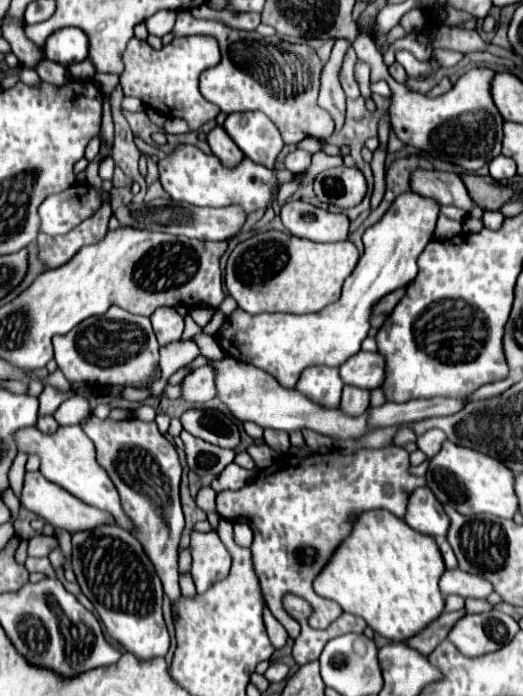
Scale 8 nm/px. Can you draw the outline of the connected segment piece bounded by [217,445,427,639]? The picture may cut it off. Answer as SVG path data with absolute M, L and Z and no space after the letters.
M393 445L383 447L383 449L363 449L363 451L359 451L355 455L347 455L347 457L333 455L333 453L317 455L317 457L305 459L305 461L299 461L293 455L279 455L271 467L261 469L259 475L255 477L255 481L251 481L243 489L217 493L217 511L221 513L221 517L227 517L237 523L247 523L251 527L251 531L255 535L253 545L251 545L253 567L259 577L261 591L265 595L265 603L267 603L269 611L273 613L273 617L287 629L291 639L295 639L299 635L301 627L285 611L283 597L287 593L293 593L293 595L305 599L313 607L313 613L309 617L309 625L313 629L327 629L337 617L341 617L343 609L337 603L319 597L313 591L313 581L325 569L325 565L329 563L329 559L333 557L337 547L345 541L345 537L349 537L349 531L353 531L353 521L361 513L375 511L375 509L387 509L395 517L403 519L411 493L417 487L427 485L427 481L423 477L413 475L409 471L409 467L411 467L409 453L405 449L393 447Z

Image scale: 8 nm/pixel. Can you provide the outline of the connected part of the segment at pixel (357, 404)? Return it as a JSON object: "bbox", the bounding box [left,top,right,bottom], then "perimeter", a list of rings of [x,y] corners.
{"bbox":[339,385,371,415],"perimeter":[[[345,385],[345,389],[343,389],[343,399],[341,399],[339,409],[341,409],[343,413],[349,413],[349,415],[361,415],[361,413],[367,411],[369,401],[371,401],[371,391],[357,389],[357,387],[353,387],[353,385]]]}

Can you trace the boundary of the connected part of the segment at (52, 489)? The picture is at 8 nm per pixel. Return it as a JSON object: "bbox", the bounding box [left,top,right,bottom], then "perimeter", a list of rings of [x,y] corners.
{"bbox":[21,471,113,533],"perimeter":[[[27,471],[25,473],[25,483],[23,483],[23,493],[21,493],[21,505],[27,507],[29,511],[37,513],[39,517],[43,517],[47,523],[51,523],[53,527],[63,527],[69,533],[75,531],[85,531],[85,529],[93,529],[97,525],[103,523],[113,523],[113,519],[105,513],[99,511],[95,507],[85,505],[83,501],[79,501],[77,497],[73,497],[71,493],[67,493],[65,489],[53,485],[51,481],[47,481],[39,471]]]}

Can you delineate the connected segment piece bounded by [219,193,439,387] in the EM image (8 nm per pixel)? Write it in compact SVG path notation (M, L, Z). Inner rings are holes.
M417 193L399 195L383 219L365 231L365 253L355 271L347 277L339 301L309 315L249 315L237 309L237 313L229 317L229 323L225 321L219 329L219 337L225 337L223 351L233 359L257 365L285 387L295 387L301 371L311 365L343 365L349 357L359 353L371 329L369 319L373 305L391 291L407 287L417 277L417 257L433 237L437 215L439 205L433 199L425 199Z

